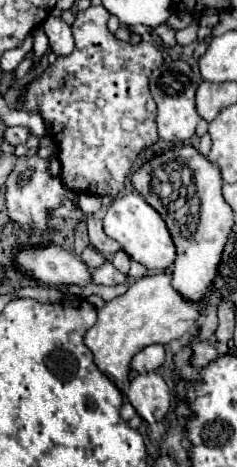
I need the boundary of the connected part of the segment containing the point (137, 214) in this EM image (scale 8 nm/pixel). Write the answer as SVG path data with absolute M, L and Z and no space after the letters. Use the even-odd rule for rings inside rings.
M137 192L117 196L103 216L103 230L109 238L119 242L121 250L147 270L165 270L175 262L175 244L163 218Z

